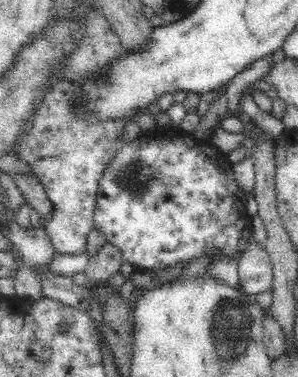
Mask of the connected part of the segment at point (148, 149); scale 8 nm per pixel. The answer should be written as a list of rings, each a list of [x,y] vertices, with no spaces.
[[[166,126],[163,130],[156,129],[150,132],[144,132],[135,141],[127,141],[120,148],[120,152],[116,154],[116,158],[106,166],[106,170],[98,182],[97,206],[93,218],[94,226],[100,232],[104,232],[108,243],[113,244],[120,250],[123,260],[130,262],[134,269],[137,270],[162,270],[166,266],[173,266],[176,262],[182,262],[182,260],[193,260],[197,256],[200,256],[202,252],[210,252],[213,258],[212,260],[216,257],[225,257],[226,255],[228,257],[234,255],[234,259],[237,260],[241,250],[245,247],[249,238],[252,237],[252,234],[250,217],[246,213],[247,197],[245,196],[245,191],[236,182],[231,165],[226,154],[220,153],[208,141],[194,139],[191,133],[185,130],[172,130],[171,126]]]

